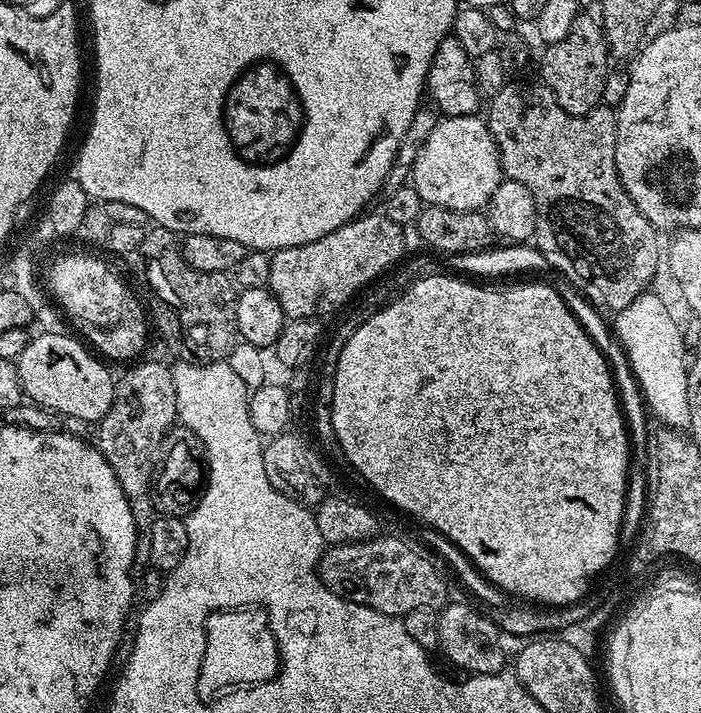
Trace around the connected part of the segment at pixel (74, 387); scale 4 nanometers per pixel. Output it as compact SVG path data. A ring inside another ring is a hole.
M44 332L33 335L20 359L15 361L20 387L31 403L59 413L61 417L99 422L111 408L114 376L104 369L103 359L97 358L87 347L84 349L72 336Z

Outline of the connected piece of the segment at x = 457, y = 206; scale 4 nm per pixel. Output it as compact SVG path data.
M479 115L444 116L434 126L412 167L412 187L434 208L474 212L483 209L505 179L500 167L500 148L494 142L487 123Z

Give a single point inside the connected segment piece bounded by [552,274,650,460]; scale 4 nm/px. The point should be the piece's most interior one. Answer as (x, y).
(633, 407)

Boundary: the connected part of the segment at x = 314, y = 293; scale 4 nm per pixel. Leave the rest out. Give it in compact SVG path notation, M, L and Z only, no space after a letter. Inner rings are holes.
M361 214L314 242L277 248L271 253L267 289L278 298L278 306L289 321L308 322L316 318L312 316L324 316L342 307L359 288L405 259L405 229L382 214L368 215Z

